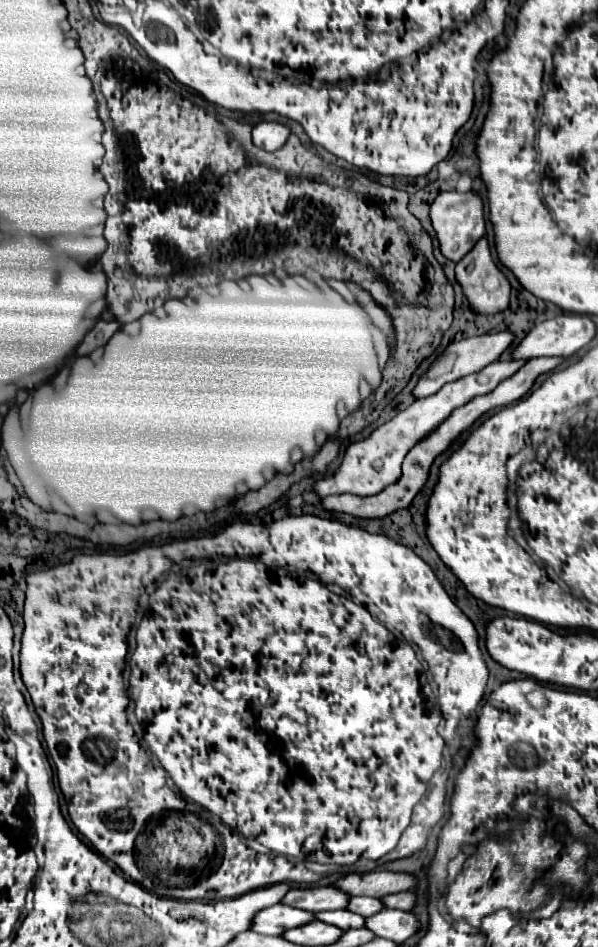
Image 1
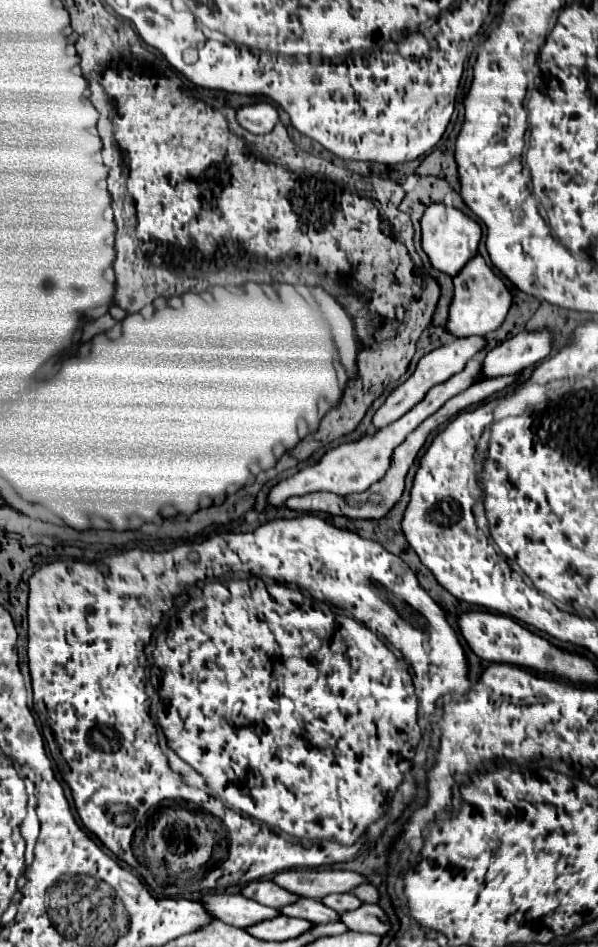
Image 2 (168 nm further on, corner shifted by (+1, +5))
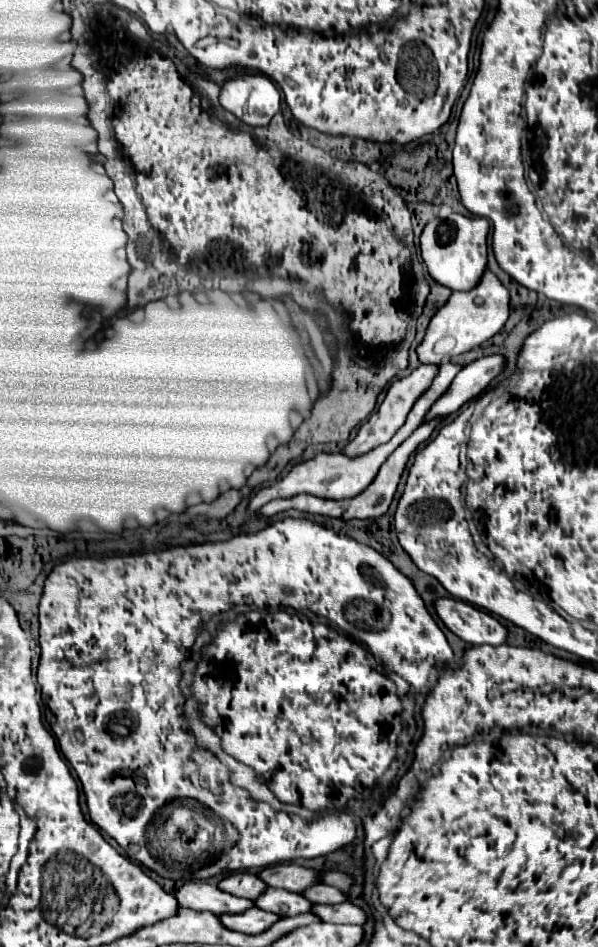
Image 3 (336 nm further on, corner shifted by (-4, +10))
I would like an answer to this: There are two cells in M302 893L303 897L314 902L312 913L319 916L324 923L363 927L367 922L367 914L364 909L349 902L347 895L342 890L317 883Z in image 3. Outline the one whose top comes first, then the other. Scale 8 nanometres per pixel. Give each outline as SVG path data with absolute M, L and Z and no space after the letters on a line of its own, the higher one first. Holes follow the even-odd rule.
M317 883L302 893L303 897L311 900L314 904L334 905L348 901L347 895L342 890L322 883Z
M349 901L334 905L314 904L312 913L319 916L324 923L363 927L367 922L367 914L364 909Z

